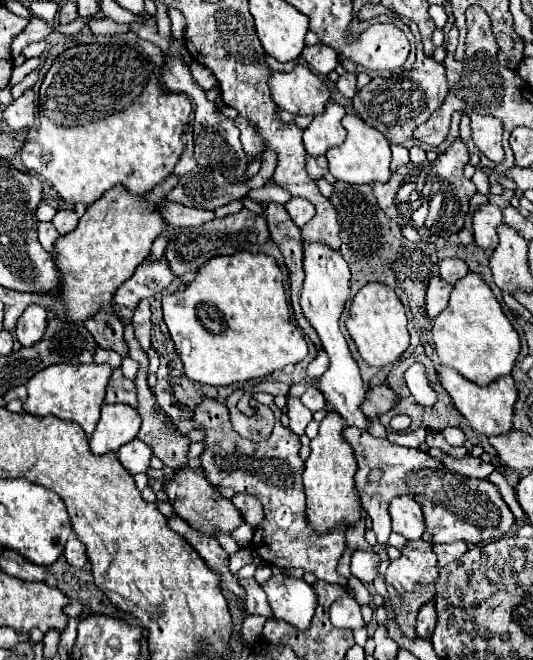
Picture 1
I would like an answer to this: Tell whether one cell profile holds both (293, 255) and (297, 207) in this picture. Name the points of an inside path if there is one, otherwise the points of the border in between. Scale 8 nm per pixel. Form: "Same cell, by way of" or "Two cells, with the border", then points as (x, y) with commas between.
Two cells, with the border (284, 205), (294, 224), (301, 229)

